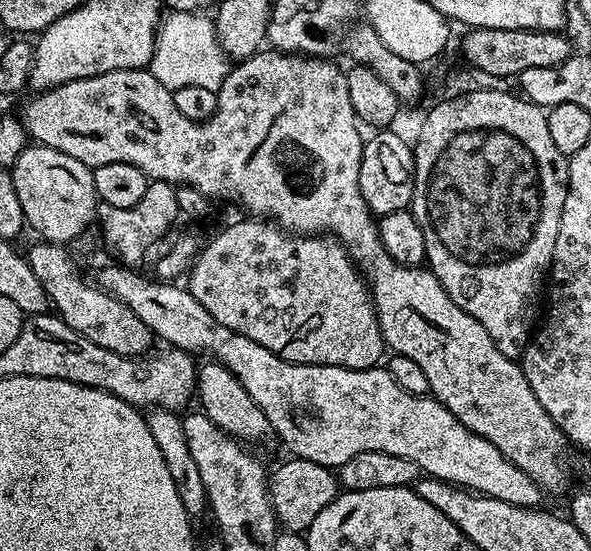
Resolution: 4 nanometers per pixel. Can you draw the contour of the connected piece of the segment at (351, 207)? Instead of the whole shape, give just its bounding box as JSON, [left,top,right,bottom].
[20,48,575,491]

